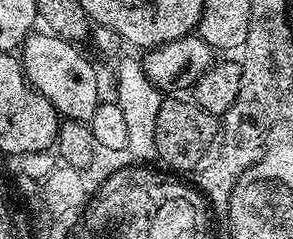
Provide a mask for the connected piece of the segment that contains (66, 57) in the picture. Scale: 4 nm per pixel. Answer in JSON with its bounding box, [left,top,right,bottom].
[22,30,102,122]

